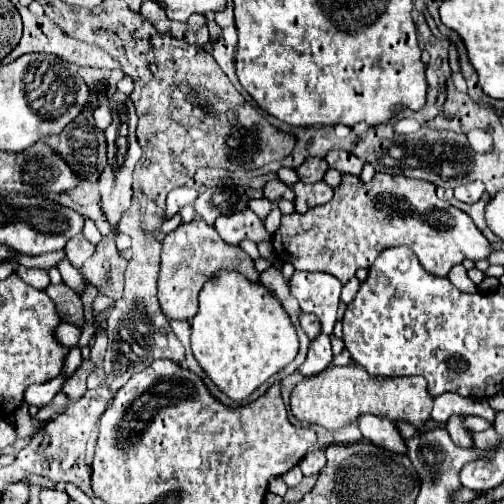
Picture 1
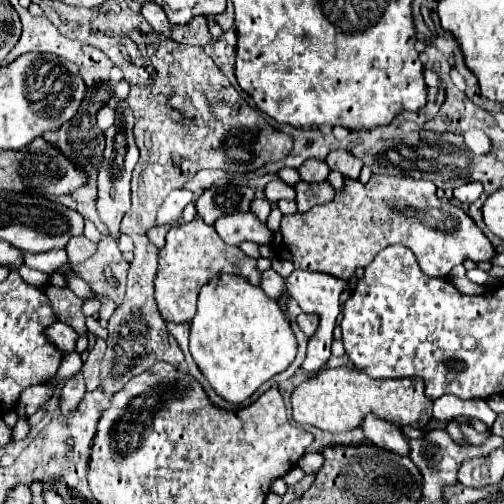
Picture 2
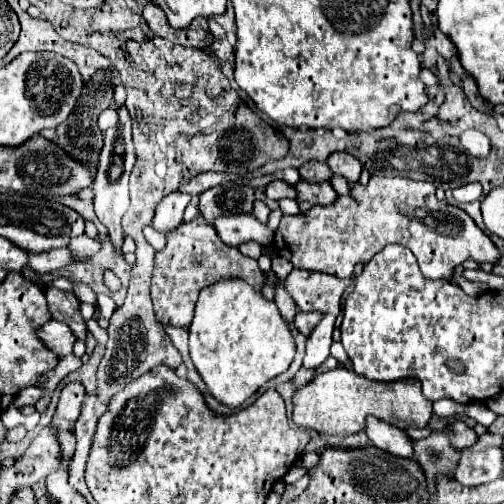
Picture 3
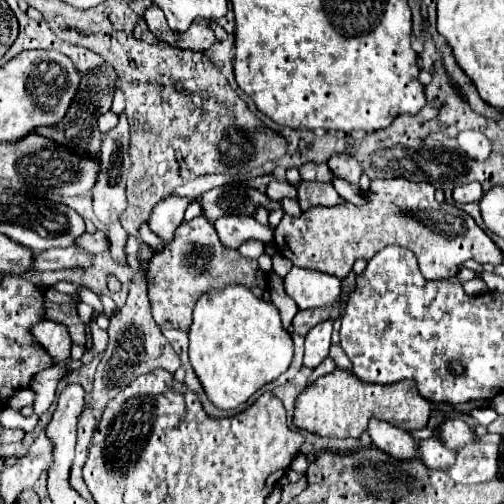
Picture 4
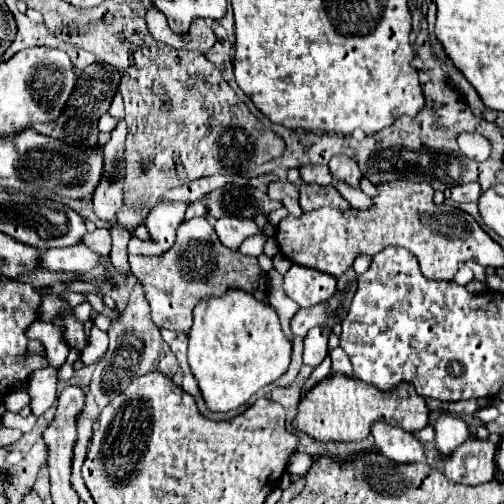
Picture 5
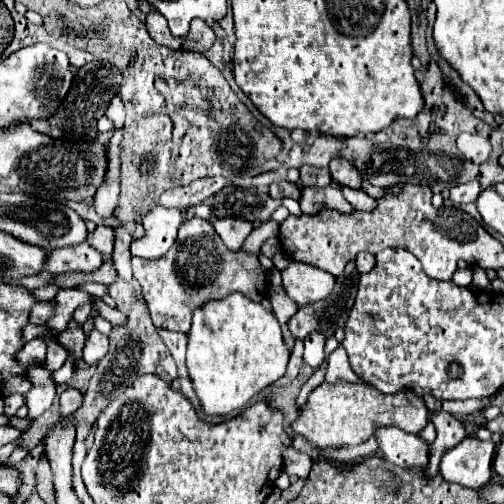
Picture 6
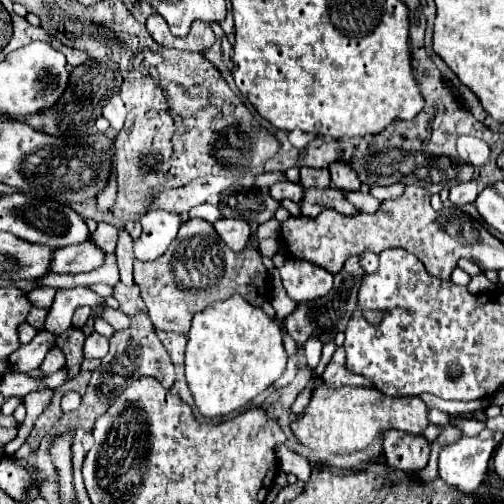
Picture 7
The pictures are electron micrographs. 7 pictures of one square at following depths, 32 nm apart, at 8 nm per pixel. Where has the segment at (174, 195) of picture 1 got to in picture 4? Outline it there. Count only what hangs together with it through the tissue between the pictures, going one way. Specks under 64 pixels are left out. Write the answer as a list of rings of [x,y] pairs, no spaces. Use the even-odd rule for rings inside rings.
[[[164,198],[154,206],[148,218],[148,226],[164,242],[164,246],[172,242],[174,230],[182,224],[186,206],[188,206],[188,200],[176,200],[176,198]]]

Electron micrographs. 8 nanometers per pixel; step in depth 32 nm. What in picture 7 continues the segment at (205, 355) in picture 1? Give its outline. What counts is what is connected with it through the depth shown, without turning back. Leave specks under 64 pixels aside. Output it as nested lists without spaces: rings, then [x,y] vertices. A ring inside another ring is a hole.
[[[242,296],[212,304],[212,308],[196,314],[192,320],[184,362],[186,382],[196,408],[206,418],[226,416],[244,408],[282,376],[286,362],[280,324]]]

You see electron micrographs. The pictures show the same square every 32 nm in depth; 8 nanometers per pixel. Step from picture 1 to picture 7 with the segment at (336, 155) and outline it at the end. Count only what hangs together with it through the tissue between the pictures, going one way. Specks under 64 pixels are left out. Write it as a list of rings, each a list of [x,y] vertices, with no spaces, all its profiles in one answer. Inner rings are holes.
[[[334,162],[330,164],[330,174],[332,174],[332,184],[342,190],[342,192],[356,192],[360,190],[360,180],[356,176],[356,172],[348,166],[348,164],[342,164],[342,162]]]

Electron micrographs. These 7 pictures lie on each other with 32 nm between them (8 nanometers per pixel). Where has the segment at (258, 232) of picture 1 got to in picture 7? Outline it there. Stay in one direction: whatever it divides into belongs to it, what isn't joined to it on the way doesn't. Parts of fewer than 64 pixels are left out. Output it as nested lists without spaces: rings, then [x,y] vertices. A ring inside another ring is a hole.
[[[218,220],[214,222],[216,232],[220,234],[220,238],[228,244],[228,248],[242,252],[248,246],[250,240],[250,226],[244,220]]]

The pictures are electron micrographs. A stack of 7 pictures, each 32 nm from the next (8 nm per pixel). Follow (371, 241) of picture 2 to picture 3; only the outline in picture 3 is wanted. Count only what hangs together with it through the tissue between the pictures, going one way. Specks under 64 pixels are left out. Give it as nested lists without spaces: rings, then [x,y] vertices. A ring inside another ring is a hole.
[[[372,176],[368,186],[360,186],[360,184],[352,186],[354,198],[340,196],[336,204],[310,208],[308,212],[302,212],[300,216],[282,216],[282,222],[274,234],[272,248],[278,256],[290,260],[296,268],[316,270],[316,272],[332,274],[338,278],[350,278],[358,262],[368,264],[372,256],[378,254],[388,244],[402,244],[410,248],[414,256],[418,258],[418,266],[422,274],[432,280],[452,278],[454,268],[460,266],[468,258],[476,260],[478,264],[482,262],[496,264],[500,260],[500,252],[492,244],[492,240],[474,224],[474,220],[464,210],[460,210],[458,206],[450,206],[446,202],[438,202],[434,192],[436,192],[436,186],[432,182]]]

